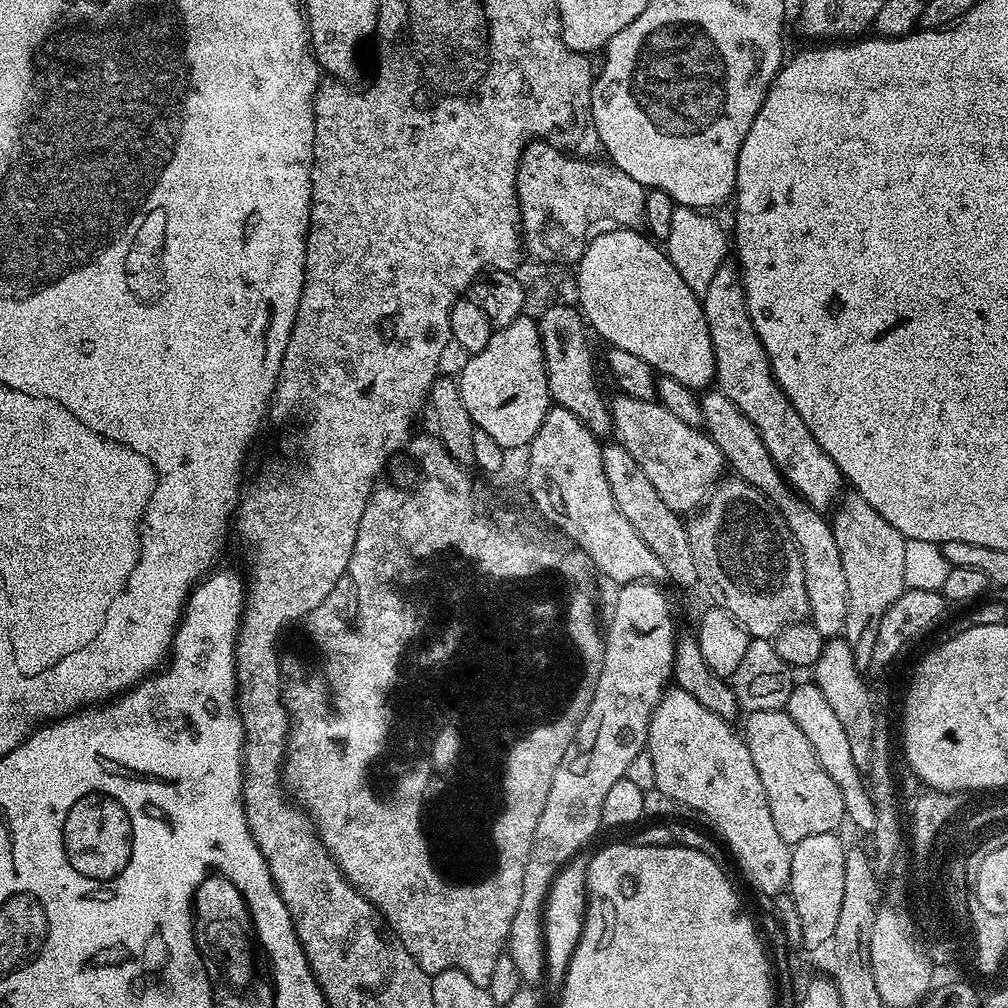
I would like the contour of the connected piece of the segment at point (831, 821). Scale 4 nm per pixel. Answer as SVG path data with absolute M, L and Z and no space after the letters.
M758 710L747 713L743 718L742 735L750 750L750 758L754 758L754 770L758 770L758 778L762 778L762 790L766 790L766 802L770 802L770 814L774 817L778 834L782 834L784 841L791 846L814 834L836 832L839 824L843 825L846 820L842 790L838 790L834 778L822 770L822 762L818 762L814 746L806 742L806 734L798 730L794 718L790 718L787 710Z

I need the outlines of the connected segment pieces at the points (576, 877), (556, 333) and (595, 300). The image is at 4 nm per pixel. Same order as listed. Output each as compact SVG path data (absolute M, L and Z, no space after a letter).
M580 849L568 860L552 880L551 889L544 901L543 936L544 936L544 963L545 976L543 987L553 994L563 989L565 974L572 961L574 950L581 938L584 929L584 918L587 912L587 882L588 866L593 853L589 849Z
M552 304L538 316L548 394L555 407L570 410L570 414L574 414L586 430L593 432L597 438L608 438L614 432L612 410L596 385L596 368L592 365L592 348L588 345L585 321L573 305L572 308L568 304Z
M612 226L601 232L604 232L601 236L593 235L585 243L582 251L579 253L579 256L581 255L580 265L576 268L576 296L580 299L578 308L582 313L583 319L586 321L587 327L593 333L596 331L605 340L605 345L617 348L618 350L627 350L629 354L634 354L637 358L642 358L642 362L649 364L657 373L669 376L670 378L678 378L678 382L682 382L682 386L693 390L707 389L715 381L716 363L714 362L714 346L712 345L712 339L706 326L701 297L682 280L681 275L678 274L678 271L671 264L671 260L665 249L653 243L643 231L634 228L617 228Z

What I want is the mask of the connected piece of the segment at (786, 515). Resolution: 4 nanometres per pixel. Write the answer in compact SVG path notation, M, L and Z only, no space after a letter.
M719 390L705 391L700 396L700 406L702 408L703 431L707 432L708 437L714 442L714 446L718 446L718 450L724 455L725 465L729 469L733 468L736 471L733 473L739 479L745 480L747 484L758 489L780 511L780 516L786 522L802 558L810 623L816 627L818 634L822 634L826 638L839 637L843 633L846 622L846 610L848 609L846 598L848 595L846 594L846 573L842 571L842 554L838 554L838 542L834 542L831 523L821 513L814 511L802 497L797 496L792 491L792 487L784 480L778 466L770 458L770 452L766 450L765 443L762 442L758 430L752 425L750 418L746 418L746 414L742 414L742 410L738 410L738 406L734 406L734 402L730 402L730 398L726 398L726 394L722 394Z

